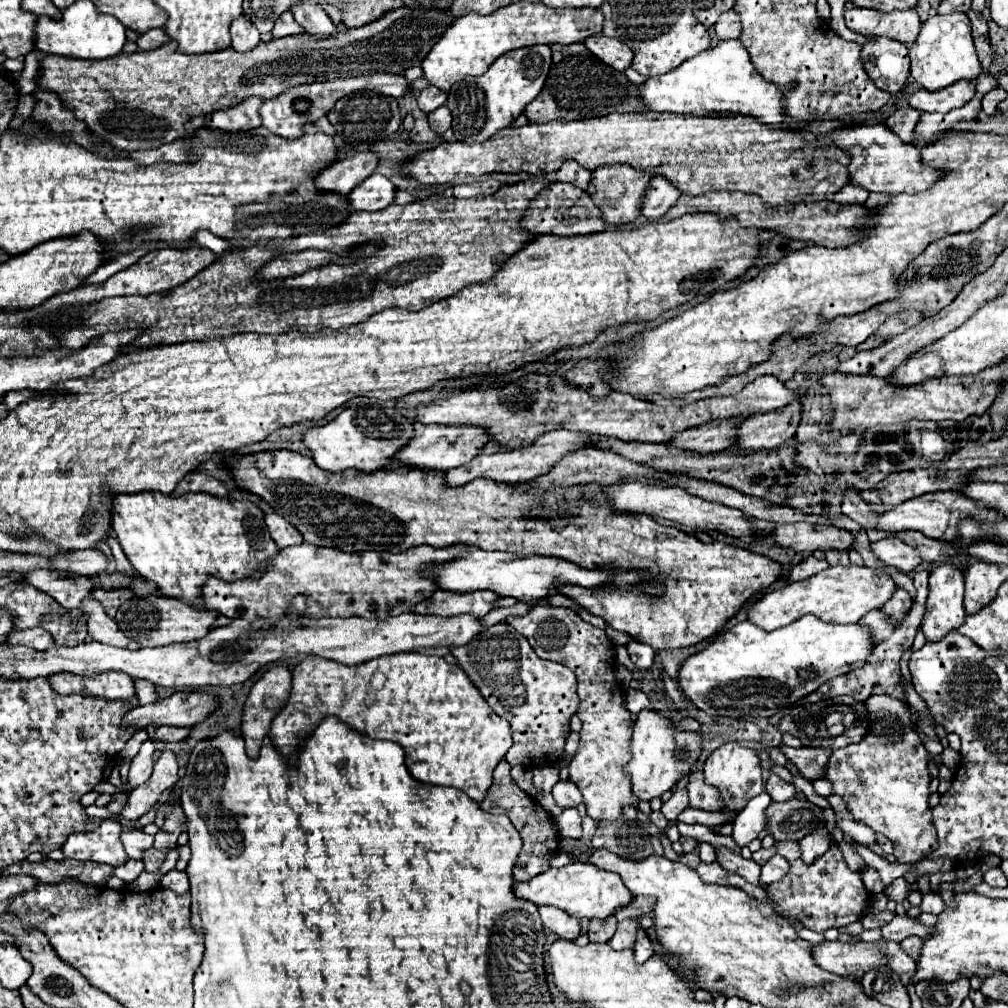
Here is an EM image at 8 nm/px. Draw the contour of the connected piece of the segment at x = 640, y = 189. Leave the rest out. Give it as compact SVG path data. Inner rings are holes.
M604 165L594 171L588 193L592 195L592 201L602 207L600 211L608 223L624 225L640 217L642 199L644 199L650 179L652 179L650 171L640 171L640 169L634 169L632 165Z

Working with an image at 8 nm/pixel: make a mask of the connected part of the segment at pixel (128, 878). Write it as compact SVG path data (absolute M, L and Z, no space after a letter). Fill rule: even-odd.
M128 859L124 865L116 867L114 869L114 875L120 877L124 883L132 883L138 879L138 875L144 871L144 863L142 861L134 861L134 859Z

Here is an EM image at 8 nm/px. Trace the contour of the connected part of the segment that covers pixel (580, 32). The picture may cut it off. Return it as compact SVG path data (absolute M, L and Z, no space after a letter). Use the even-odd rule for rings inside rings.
M518 1L510 3L504 9L498 9L490 15L466 13L458 17L430 49L428 57L422 61L424 79L430 85L436 85L442 91L448 91L456 81L462 81L468 75L482 75L500 55L536 45L536 43L576 43L584 41L590 35L600 33L604 23L600 9L552 9L544 3Z

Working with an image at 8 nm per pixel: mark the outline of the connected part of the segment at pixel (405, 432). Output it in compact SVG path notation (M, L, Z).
M380 403L374 405L350 405L336 419L322 427L310 427L302 441L312 451L312 459L320 469L338 473L342 469L358 469L358 471L374 471L384 469L394 451L398 451L408 439L414 435L414 425L406 417L402 417L396 409L386 409Z

